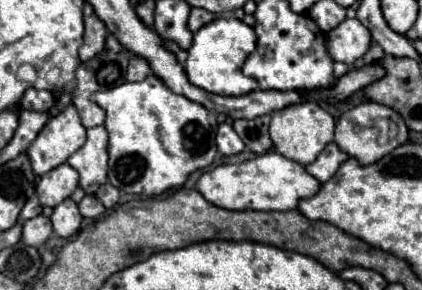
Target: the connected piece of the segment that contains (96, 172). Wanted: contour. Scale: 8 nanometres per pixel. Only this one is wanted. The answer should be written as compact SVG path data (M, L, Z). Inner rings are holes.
M103 125L87 129L87 141L81 149L77 149L67 163L79 171L79 187L93 195L103 183L107 183L107 129Z

